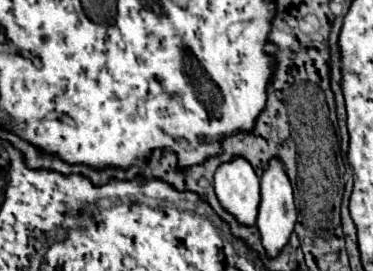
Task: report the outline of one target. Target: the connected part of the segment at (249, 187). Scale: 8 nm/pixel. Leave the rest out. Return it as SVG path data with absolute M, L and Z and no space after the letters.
M234 157L216 169L214 189L222 207L240 223L256 223L260 205L260 179L244 157Z

